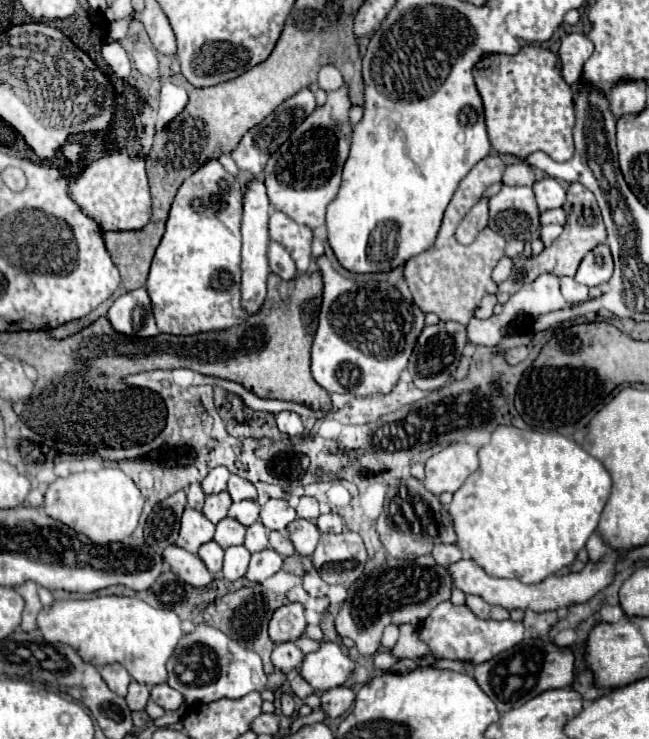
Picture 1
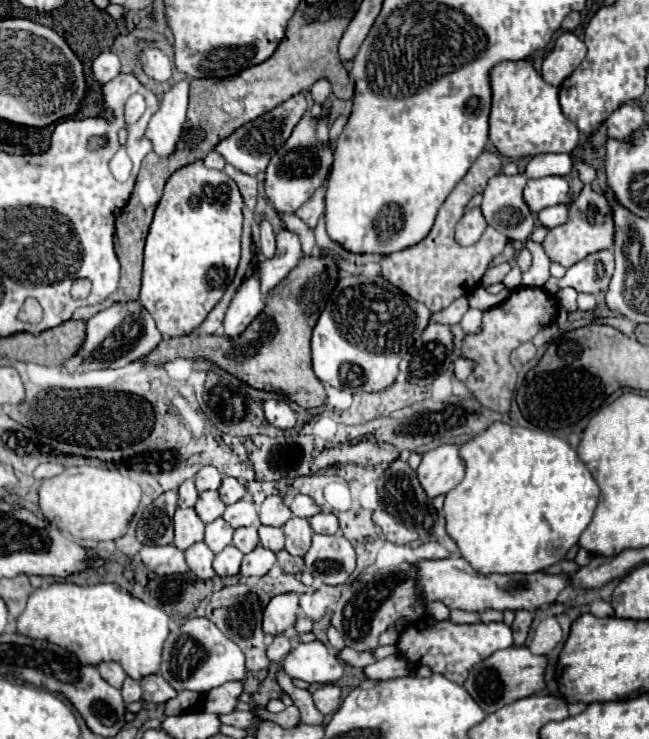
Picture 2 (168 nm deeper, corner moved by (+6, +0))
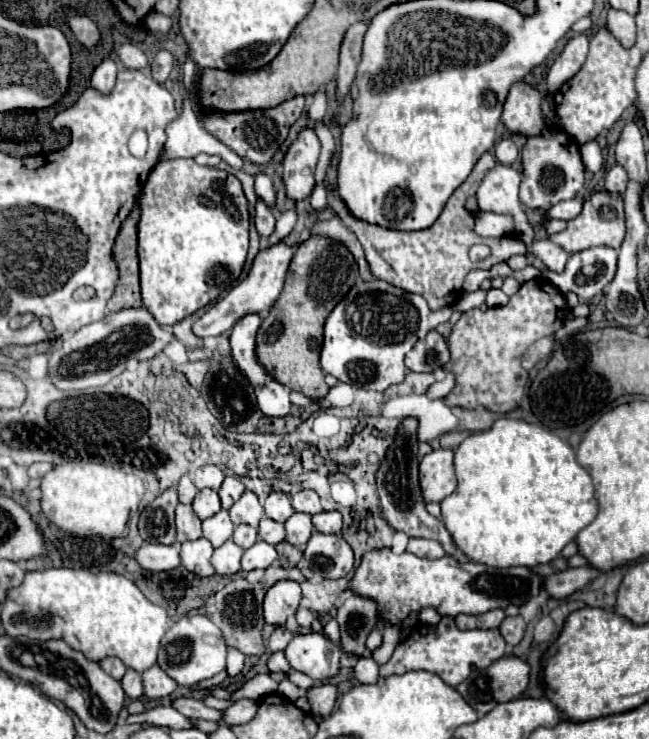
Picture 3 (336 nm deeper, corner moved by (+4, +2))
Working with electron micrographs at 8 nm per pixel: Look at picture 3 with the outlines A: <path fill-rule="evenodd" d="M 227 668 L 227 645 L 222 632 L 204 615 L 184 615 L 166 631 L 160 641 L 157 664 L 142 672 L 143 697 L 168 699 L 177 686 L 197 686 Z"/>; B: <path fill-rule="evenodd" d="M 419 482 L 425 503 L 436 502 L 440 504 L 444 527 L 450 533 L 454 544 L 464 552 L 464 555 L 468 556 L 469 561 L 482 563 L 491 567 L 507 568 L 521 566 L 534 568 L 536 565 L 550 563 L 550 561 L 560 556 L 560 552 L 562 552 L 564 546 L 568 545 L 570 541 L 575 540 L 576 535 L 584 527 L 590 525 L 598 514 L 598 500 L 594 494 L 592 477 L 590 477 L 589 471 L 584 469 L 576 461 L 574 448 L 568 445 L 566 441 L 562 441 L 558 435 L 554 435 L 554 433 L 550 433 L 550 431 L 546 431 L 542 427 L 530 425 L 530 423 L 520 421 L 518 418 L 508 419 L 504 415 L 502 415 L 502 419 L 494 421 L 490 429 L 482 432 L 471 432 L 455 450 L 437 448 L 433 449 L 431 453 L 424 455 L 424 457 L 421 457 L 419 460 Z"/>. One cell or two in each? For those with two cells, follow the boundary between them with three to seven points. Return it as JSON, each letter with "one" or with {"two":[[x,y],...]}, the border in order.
{"A":{"two":[[156,664],[167,674],[177,685]]},"B":{"two":[[453,450],[452,464],[456,486],[439,503]]}}

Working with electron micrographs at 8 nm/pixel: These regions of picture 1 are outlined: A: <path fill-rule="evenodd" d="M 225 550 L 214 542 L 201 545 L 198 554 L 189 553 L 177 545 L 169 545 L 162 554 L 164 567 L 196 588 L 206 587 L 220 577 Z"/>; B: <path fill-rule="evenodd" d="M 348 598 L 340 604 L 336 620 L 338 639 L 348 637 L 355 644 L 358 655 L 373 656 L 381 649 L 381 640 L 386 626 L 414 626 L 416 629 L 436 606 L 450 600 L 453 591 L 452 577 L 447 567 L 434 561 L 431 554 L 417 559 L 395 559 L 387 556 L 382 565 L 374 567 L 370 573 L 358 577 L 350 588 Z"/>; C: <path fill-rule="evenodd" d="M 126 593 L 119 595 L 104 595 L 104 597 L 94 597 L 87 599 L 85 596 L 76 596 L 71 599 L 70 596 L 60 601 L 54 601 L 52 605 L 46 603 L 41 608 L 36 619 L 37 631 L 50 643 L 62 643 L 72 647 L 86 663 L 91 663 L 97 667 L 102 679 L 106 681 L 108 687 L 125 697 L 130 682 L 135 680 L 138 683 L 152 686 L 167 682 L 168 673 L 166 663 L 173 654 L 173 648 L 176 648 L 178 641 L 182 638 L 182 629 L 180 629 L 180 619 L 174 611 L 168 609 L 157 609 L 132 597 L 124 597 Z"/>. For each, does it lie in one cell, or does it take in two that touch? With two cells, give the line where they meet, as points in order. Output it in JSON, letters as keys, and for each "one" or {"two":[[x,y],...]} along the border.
{"A":{"two":[[197,554],[203,564],[213,574],[217,573],[219,575]]},"B":"one","C":{"two":[[98,669],[104,664],[119,662],[133,679]]}}

